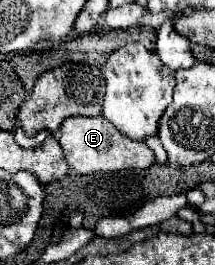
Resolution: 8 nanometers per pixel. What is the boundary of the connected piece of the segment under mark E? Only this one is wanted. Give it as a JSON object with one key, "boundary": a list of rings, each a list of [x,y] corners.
{"boundary":[[[104,116],[98,118],[66,118],[60,126],[60,146],[64,150],[66,162],[78,172],[78,174],[92,174],[92,172],[116,172],[126,168],[148,168],[154,162],[152,150],[146,146],[146,142],[134,142],[126,136],[122,136],[114,124],[110,124]]]}

